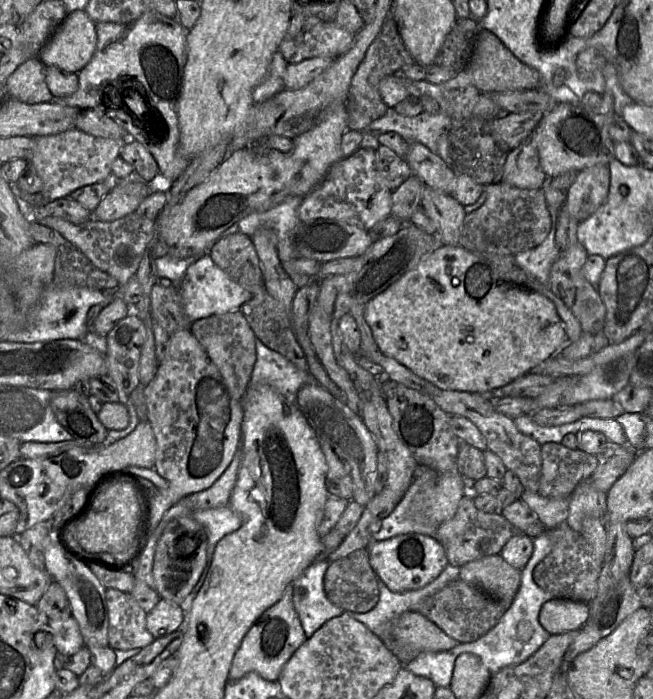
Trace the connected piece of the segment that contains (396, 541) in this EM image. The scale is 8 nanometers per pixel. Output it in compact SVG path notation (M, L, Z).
M408 533L387 540L372 541L367 551L369 563L378 580L394 593L425 587L435 580L448 565L444 547L435 538L420 533Z

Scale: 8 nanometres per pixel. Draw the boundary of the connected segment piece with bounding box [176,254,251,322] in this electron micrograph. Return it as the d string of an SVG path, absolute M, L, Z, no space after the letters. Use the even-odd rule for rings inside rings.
M208 254L195 258L181 282L176 284L181 290L185 315L191 322L216 314L239 311L240 307L251 298L251 293L232 281Z

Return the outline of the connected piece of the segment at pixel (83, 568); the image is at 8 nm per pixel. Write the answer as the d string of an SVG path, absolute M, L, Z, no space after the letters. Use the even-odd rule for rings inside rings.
M55 534L44 549L44 564L45 571L65 591L70 602L71 615L79 625L84 644L88 647L109 646L109 615L106 603L106 587L90 570L88 565L74 559L61 549L55 540Z

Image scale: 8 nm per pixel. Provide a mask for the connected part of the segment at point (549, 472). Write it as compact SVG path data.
M545 443L541 448L542 466L539 493L549 498L568 498L579 483L590 478L600 463L597 456L579 449L570 449L560 443Z

